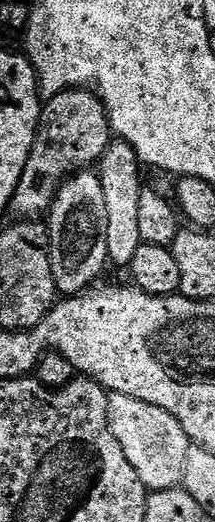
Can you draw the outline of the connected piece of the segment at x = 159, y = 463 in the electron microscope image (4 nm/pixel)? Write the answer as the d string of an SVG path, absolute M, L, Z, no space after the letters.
M110 394L107 406L112 436L116 436L120 448L124 448L128 464L136 468L136 476L140 476L147 491L175 489L182 481L184 464L192 445L184 428L180 428L177 420L162 408L144 404L144 400L132 396Z

